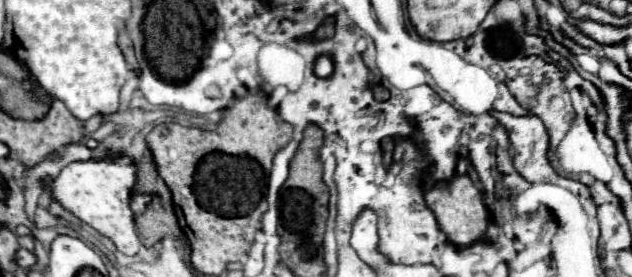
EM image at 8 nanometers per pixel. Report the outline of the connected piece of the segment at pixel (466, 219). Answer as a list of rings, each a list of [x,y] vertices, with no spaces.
[[[455,176],[453,184],[449,188],[445,188],[445,190],[433,188],[425,194],[425,198],[427,198],[427,206],[431,206],[431,210],[435,210],[439,228],[445,232],[445,236],[449,238],[451,244],[465,248],[465,246],[479,242],[485,236],[485,230],[489,228],[489,216],[481,202],[481,192],[471,182],[469,176]]]

